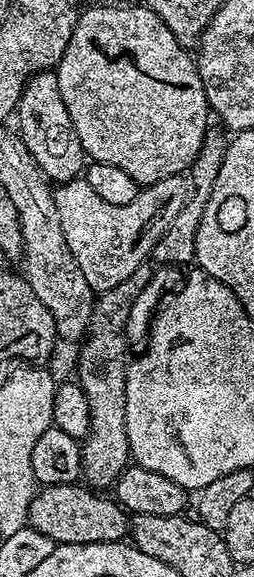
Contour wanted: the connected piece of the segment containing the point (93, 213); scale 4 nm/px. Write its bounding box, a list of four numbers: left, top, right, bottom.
[55,175,189,293]

